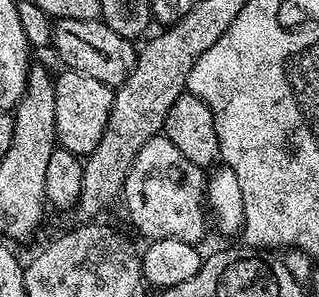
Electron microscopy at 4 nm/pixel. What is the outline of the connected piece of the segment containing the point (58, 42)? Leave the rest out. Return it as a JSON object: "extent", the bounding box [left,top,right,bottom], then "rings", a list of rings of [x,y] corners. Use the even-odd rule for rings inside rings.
{"extent":[52,18,136,87],"rings":[[[58,18],[52,24],[52,48],[56,49],[67,69],[89,75],[98,82],[117,87],[130,75],[135,66],[136,46],[127,37],[118,35],[101,19],[77,20]]]}

